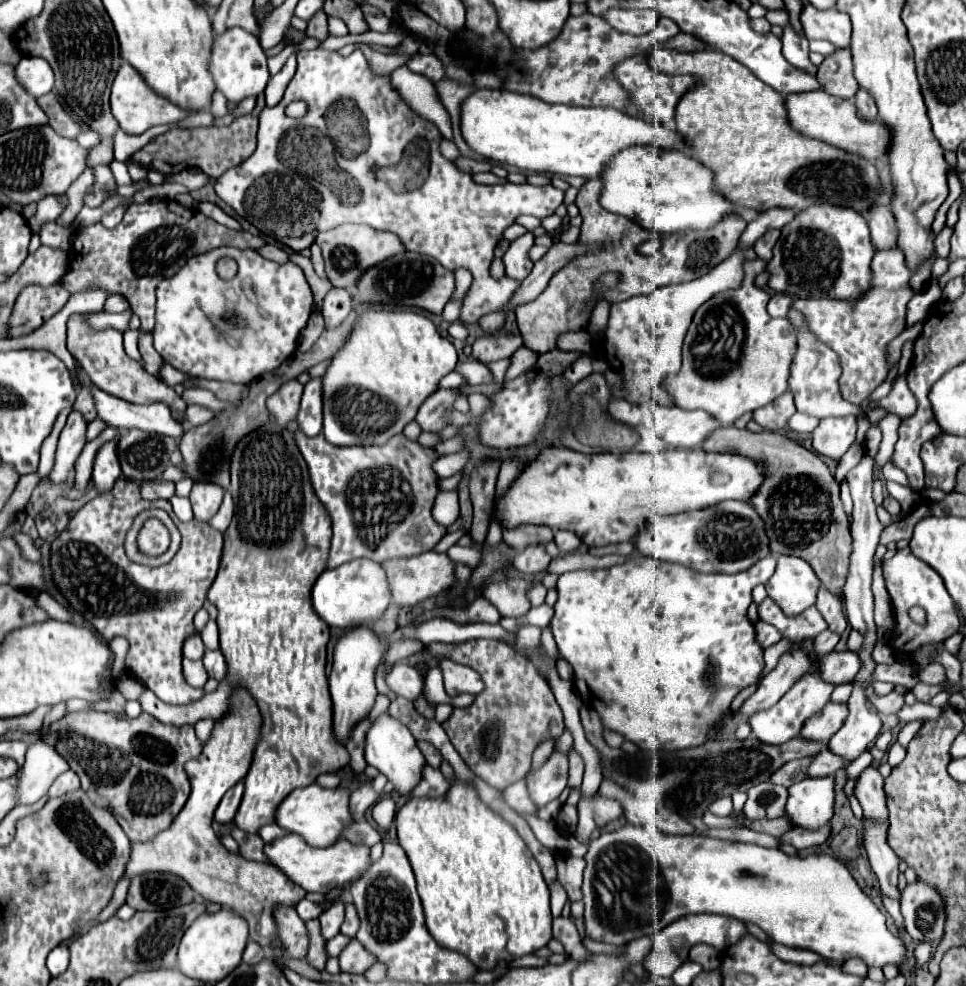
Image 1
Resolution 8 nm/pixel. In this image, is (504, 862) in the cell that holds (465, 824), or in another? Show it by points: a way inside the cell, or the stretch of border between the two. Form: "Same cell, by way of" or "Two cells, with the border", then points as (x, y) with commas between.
Same cell, by way of (485, 839)

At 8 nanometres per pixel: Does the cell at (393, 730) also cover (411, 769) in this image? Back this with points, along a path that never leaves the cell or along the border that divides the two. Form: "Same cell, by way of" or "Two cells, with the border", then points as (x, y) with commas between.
Same cell, by way of (386, 743)

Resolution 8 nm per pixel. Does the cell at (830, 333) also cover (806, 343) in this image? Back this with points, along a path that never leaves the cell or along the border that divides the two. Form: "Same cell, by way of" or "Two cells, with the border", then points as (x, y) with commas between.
Two cells, with the border (792, 308), (795, 308), (803, 315), (807, 329), (821, 343), (824, 343), (836, 353), (841, 366), (839, 391), (843, 399), (862, 407)

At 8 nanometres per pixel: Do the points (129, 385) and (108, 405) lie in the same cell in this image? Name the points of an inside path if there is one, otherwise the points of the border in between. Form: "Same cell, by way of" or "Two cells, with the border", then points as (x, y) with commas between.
Two cells, with the border (84, 374), (101, 391), (106, 391), (109, 395), (119, 397), (123, 401), (137, 405), (160, 402), (164, 404)

